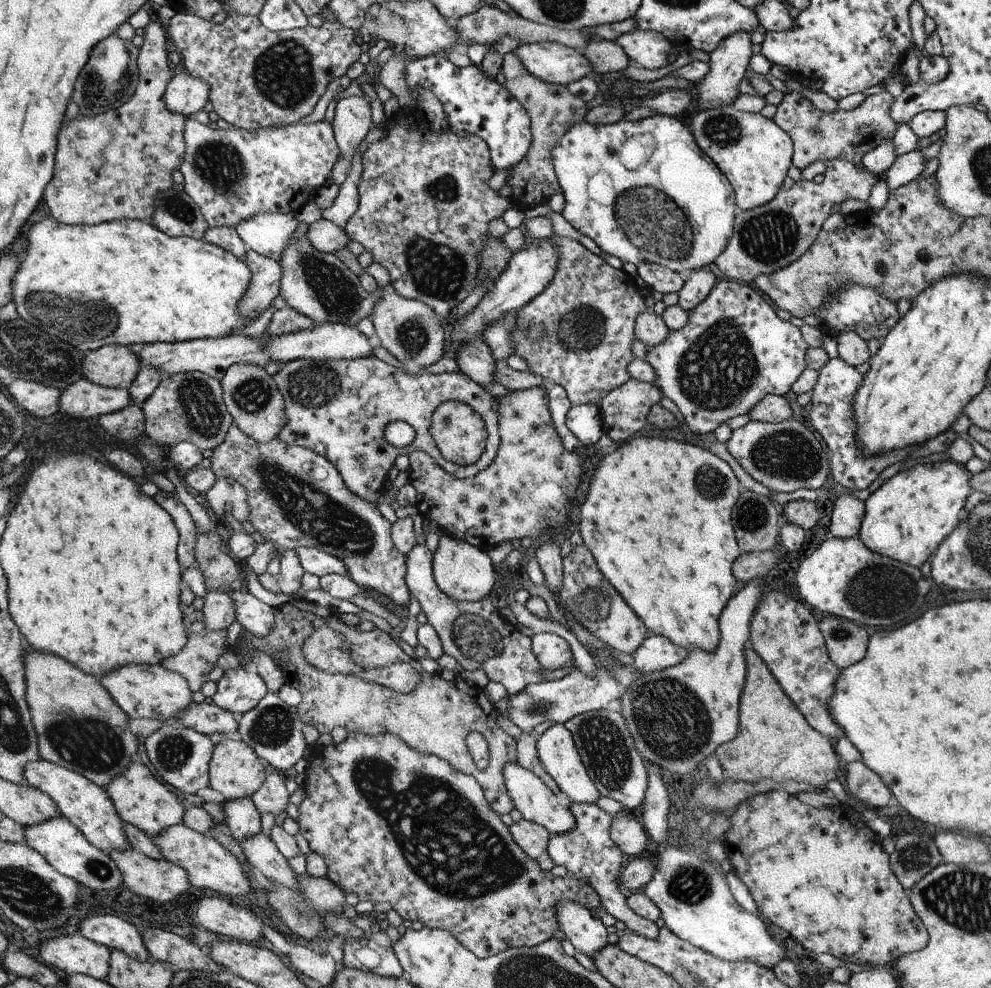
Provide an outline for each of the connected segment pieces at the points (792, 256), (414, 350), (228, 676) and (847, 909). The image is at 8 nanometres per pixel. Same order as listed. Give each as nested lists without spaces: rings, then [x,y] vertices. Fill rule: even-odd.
[[[832,159],[825,163],[822,183],[796,181],[789,190],[781,188],[770,202],[757,206],[755,209],[739,210],[734,221],[732,236],[726,248],[715,260],[715,264],[722,274],[726,274],[728,279],[752,284],[757,276],[769,275],[783,269],[798,260],[812,246],[824,221],[831,215],[831,208],[834,204],[841,204],[848,198],[867,200],[873,184],[876,184],[878,180],[877,175],[872,174],[866,168],[859,169],[852,161],[846,159]]]
[[[388,287],[384,289],[383,297],[376,303],[370,318],[376,330],[375,343],[386,348],[402,364],[405,373],[426,373],[424,368],[443,358],[446,332],[442,329],[442,318],[422,301],[404,298]]]
[[[238,667],[224,671],[218,690],[209,700],[237,717],[252,710],[269,690],[256,669]]]
[[[776,789],[767,793],[757,794],[741,802],[728,818],[730,826],[724,833],[724,842],[722,844],[732,868],[735,869],[740,880],[748,887],[759,912],[764,914],[772,924],[776,924],[782,930],[786,930],[788,934],[791,934],[791,938],[798,940],[811,953],[822,954],[822,952],[825,952],[836,956],[836,958],[846,960],[846,962],[881,968],[891,966],[896,959],[903,957],[905,954],[919,951],[925,947],[925,944],[928,944],[929,934],[927,928],[916,914],[910,902],[909,893],[893,873],[889,865],[889,854],[883,852],[882,849],[882,839],[864,823],[863,816],[854,808],[844,804],[815,808],[802,803],[796,795],[791,795],[782,789]]]

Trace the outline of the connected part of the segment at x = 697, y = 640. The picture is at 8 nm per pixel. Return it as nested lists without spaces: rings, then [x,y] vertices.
[[[640,435],[632,437],[623,443],[600,461],[600,466],[595,469],[588,486],[588,496],[580,506],[575,508],[574,527],[580,531],[583,544],[592,552],[600,572],[604,574],[608,582],[620,593],[626,604],[634,611],[634,614],[642,620],[649,634],[664,636],[678,646],[692,650],[696,647],[702,650],[715,651],[720,638],[719,618],[728,599],[731,599],[740,589],[737,588],[736,578],[732,574],[732,563],[742,554],[738,546],[734,527],[730,520],[730,510],[738,500],[742,491],[741,482],[732,470],[732,467],[719,456],[708,449],[680,441],[674,437],[662,435]]]

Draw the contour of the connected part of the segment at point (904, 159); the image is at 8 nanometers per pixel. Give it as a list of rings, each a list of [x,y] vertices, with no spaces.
[[[918,148],[897,156],[891,167],[884,172],[889,190],[894,190],[917,179],[926,168],[926,163],[926,157]]]

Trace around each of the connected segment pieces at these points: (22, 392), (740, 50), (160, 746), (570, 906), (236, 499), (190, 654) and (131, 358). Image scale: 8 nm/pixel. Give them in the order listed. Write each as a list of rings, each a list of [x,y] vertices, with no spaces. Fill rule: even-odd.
[[[24,379],[11,380],[5,388],[9,396],[12,396],[27,413],[37,417],[48,417],[59,410],[61,392],[57,388]]]
[[[752,31],[732,33],[723,41],[720,41],[720,44],[709,54],[711,58],[709,61],[709,73],[703,78],[698,87],[693,88],[695,98],[697,99],[696,103],[701,109],[732,105],[734,99],[740,96],[738,85],[749,69],[750,57],[756,51],[750,39],[752,33]]]
[[[178,721],[163,722],[161,728],[145,740],[146,754],[156,768],[156,774],[167,780],[176,790],[186,794],[196,794],[200,788],[210,786],[210,764],[215,745],[204,733],[186,728]]]
[[[568,899],[558,903],[554,910],[559,930],[564,932],[576,951],[592,958],[608,944],[606,926],[601,917],[592,915],[591,908]]]
[[[219,478],[206,492],[205,500],[205,505],[220,524],[226,523],[223,511],[225,504],[232,504],[232,516],[238,522],[244,522],[250,518],[250,508],[246,502],[248,494],[246,494],[246,488],[238,484],[238,481]]]
[[[192,604],[186,606],[183,611],[186,613],[187,644],[177,655],[164,659],[160,665],[169,671],[182,674],[188,680],[188,686],[190,686],[192,692],[198,692],[200,686],[202,686],[202,682],[208,680],[208,674],[216,666],[218,656],[224,652],[224,638],[226,638],[228,628],[226,630],[211,630],[208,628],[207,622],[204,621],[203,610],[195,610]]]
[[[104,345],[87,351],[83,360],[84,378],[103,387],[130,388],[141,370],[136,350],[133,346]]]

